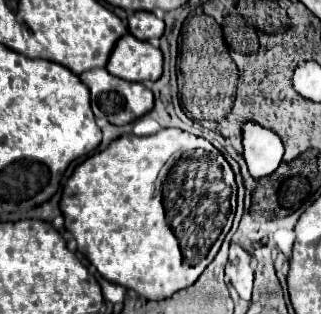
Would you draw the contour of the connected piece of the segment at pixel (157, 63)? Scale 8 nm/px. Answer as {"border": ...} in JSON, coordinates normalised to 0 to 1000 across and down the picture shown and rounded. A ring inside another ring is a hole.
{"border":[[[386,111],[361,137],[330,220],[393,258],[492,258],[505,245],[505,162],[461,131],[442,137],[417,111]]]}

